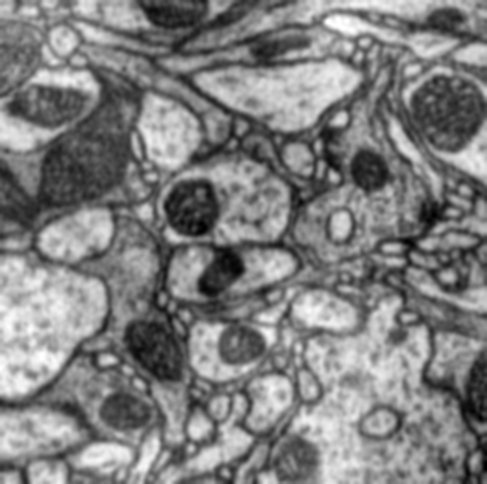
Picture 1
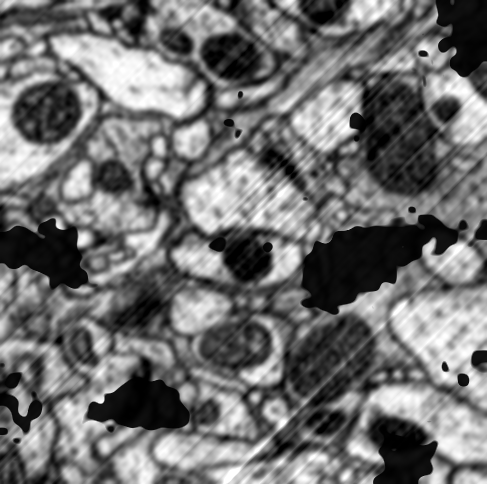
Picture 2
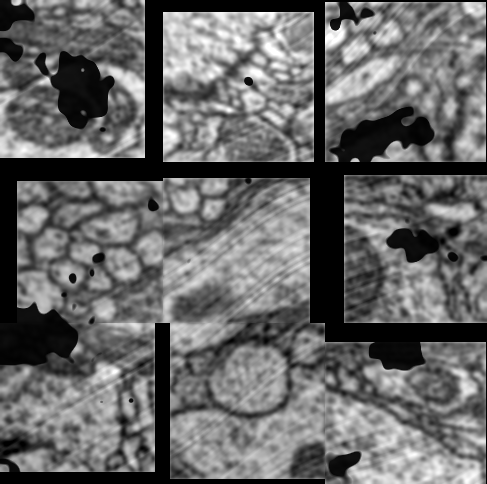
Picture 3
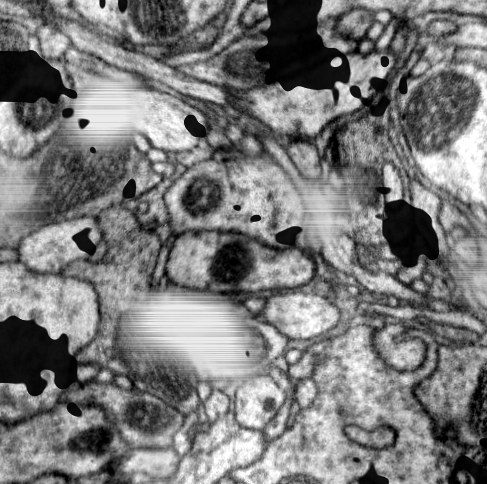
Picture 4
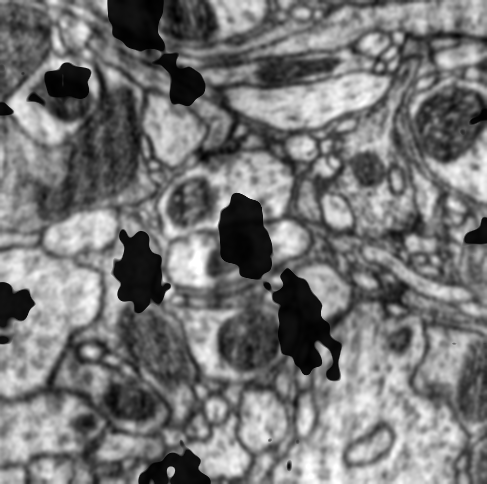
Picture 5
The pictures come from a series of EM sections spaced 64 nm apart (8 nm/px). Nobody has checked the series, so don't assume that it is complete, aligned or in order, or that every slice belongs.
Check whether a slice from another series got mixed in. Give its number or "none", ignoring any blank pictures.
3

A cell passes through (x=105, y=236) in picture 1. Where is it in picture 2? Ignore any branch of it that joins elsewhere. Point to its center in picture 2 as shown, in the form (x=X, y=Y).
(x=452, y=259)

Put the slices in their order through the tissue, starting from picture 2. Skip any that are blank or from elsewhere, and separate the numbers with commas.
2, 4, 5, 1

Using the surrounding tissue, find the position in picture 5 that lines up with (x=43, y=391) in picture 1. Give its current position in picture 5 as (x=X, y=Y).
(x=39, y=383)

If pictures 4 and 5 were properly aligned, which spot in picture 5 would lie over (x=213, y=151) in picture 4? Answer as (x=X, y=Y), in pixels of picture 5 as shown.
(x=201, y=157)

